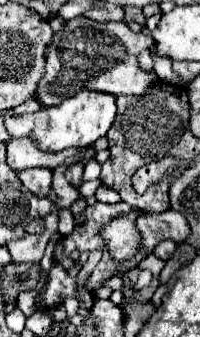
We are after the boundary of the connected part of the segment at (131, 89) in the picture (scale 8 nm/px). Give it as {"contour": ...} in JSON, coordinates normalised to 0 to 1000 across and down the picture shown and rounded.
{"contour":[[[415,47],[335,59],[245,125],[225,220],[165,285],[205,315],[275,315],[305,297],[375,285],[395,267],[475,267],[565,285],[715,279],[785,237],[775,214],[745,220],[685,190],[685,160],[725,142],[755,142],[755,107],[675,101],[615,65],[495,71]]]}

